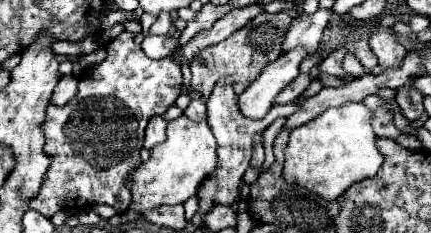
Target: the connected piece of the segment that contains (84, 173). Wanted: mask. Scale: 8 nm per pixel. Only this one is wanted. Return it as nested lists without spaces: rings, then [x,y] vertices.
[[[124,31],[122,35],[118,35],[114,41],[110,41],[108,45],[106,45],[106,59],[100,63],[100,65],[96,65],[96,67],[92,67],[88,73],[84,73],[82,75],[82,81],[80,81],[80,95],[82,97],[86,97],[86,99],[104,99],[104,97],[114,97],[116,101],[82,101],[84,103],[84,111],[80,111],[80,109],[74,109],[74,103],[72,103],[72,109],[66,105],[66,111],[70,111],[70,113],[62,113],[62,107],[54,107],[54,105],[48,105],[48,109],[46,109],[46,119],[44,119],[44,137],[46,137],[46,143],[44,143],[44,149],[46,149],[46,155],[50,157],[50,169],[46,171],[46,177],[44,177],[44,183],[42,183],[42,193],[38,193],[38,199],[34,199],[34,201],[30,201],[30,209],[34,209],[34,211],[38,211],[38,213],[42,213],[44,217],[52,217],[56,211],[64,211],[64,209],[70,209],[70,207],[80,207],[80,205],[90,205],[90,203],[106,203],[106,205],[112,205],[118,213],[124,213],[126,209],[128,209],[128,205],[130,205],[130,201],[132,201],[132,193],[130,193],[130,189],[126,187],[126,181],[128,181],[128,177],[140,167],[140,149],[142,149],[142,143],[144,143],[144,129],[146,129],[146,125],[148,125],[148,121],[150,121],[150,117],[154,117],[154,115],[164,115],[166,113],[166,109],[170,107],[170,105],[174,105],[174,101],[176,101],[176,97],[180,95],[180,87],[182,87],[182,71],[180,71],[180,65],[172,59],[172,57],[166,57],[166,59],[150,59],[150,57],[146,57],[144,55],[144,51],[140,49],[140,45],[134,41],[134,35],[132,33],[128,33],[128,31]]]

